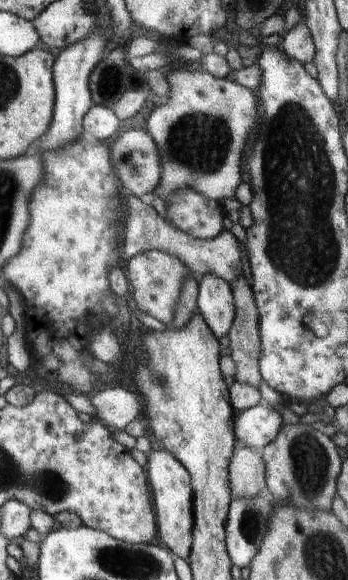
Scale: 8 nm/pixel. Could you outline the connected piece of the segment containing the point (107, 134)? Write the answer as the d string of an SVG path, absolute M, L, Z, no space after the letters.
M93 105L84 118L84 134L100 142L112 141L118 132L118 118L111 108Z

